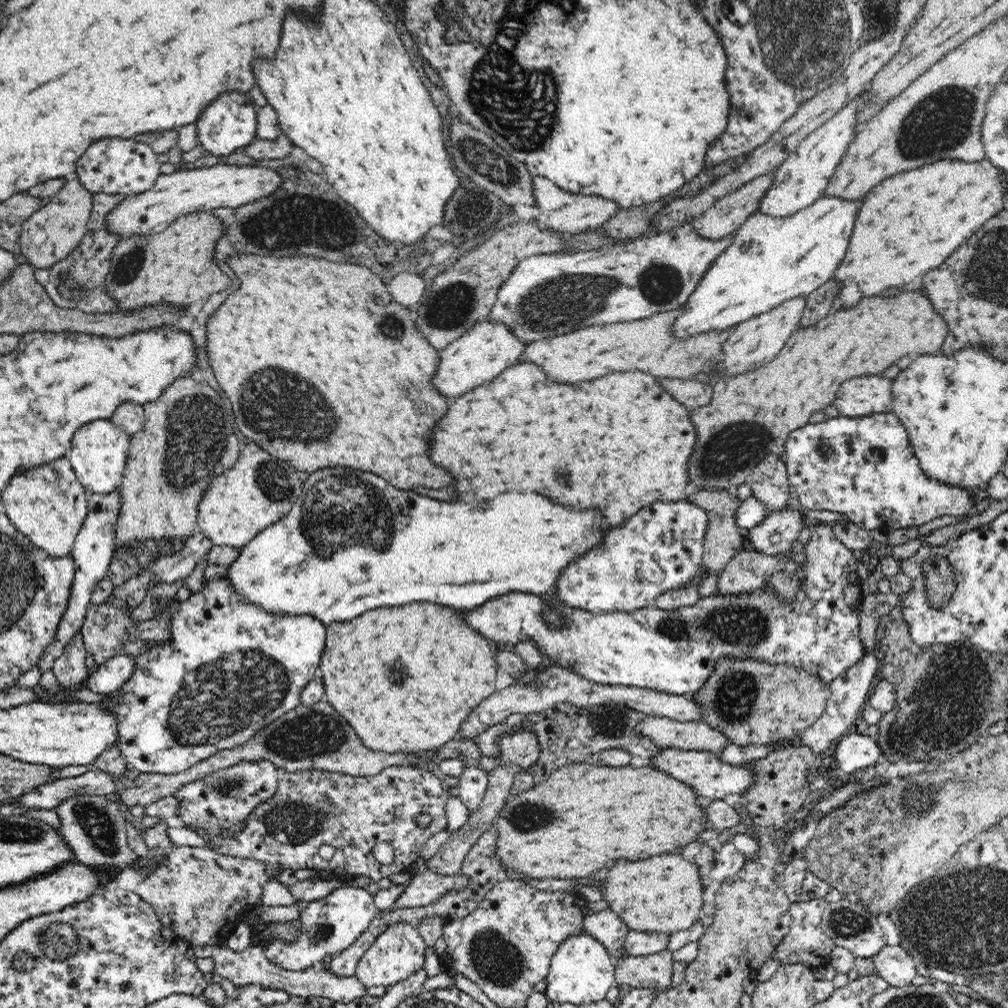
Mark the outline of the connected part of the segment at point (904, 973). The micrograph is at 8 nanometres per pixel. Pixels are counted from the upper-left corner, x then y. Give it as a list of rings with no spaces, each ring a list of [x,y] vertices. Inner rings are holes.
[[[885,945],[874,957],[874,972],[889,986],[902,988],[912,985],[917,975],[914,958],[901,946]]]

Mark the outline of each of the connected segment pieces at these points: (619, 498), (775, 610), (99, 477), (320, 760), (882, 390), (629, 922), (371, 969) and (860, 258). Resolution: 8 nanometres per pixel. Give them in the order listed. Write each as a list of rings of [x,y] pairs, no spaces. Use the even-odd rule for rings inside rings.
[[[519,362],[517,365],[512,365],[503,370],[492,382],[486,382],[484,386],[474,388],[472,392],[454,400],[454,404],[448,408],[446,416],[438,422],[438,426],[434,428],[434,434],[430,436],[430,458],[436,466],[442,466],[444,470],[452,472],[452,476],[456,478],[456,492],[458,492],[456,496],[460,502],[490,500],[502,492],[512,492],[512,490],[518,490],[518,492],[534,490],[534,492],[546,494],[548,498],[566,506],[568,510],[576,510],[576,506],[578,508],[598,506],[598,510],[608,516],[608,518],[600,520],[602,528],[614,528],[616,524],[626,520],[624,516],[636,514],[640,508],[649,506],[654,502],[686,500],[684,490],[690,490],[686,470],[688,470],[688,458],[693,452],[692,448],[694,448],[696,439],[696,427],[692,426],[692,421],[690,421],[689,407],[666,394],[650,374],[616,372],[616,374],[606,374],[602,378],[596,378],[592,382],[582,382],[582,384],[570,386],[570,384],[550,382],[538,366]]]
[[[814,522],[809,530],[812,531],[812,536],[804,545],[806,558],[802,566],[804,578],[801,579],[806,580],[806,590],[800,590],[793,605],[784,605],[784,601],[780,601],[772,591],[761,588],[756,592],[727,597],[714,594],[699,599],[694,606],[680,607],[673,611],[664,611],[651,605],[631,613],[594,613],[559,606],[544,595],[508,592],[492,598],[484,606],[462,612],[462,618],[496,648],[513,649],[519,642],[528,640],[538,648],[546,665],[554,664],[572,670],[598,684],[650,688],[670,695],[684,695],[696,692],[706,682],[706,678],[712,674],[714,662],[720,656],[753,656],[770,664],[791,664],[803,668],[824,682],[831,682],[858,664],[865,655],[858,629],[862,601],[861,578],[856,571],[857,559],[853,550],[842,543],[829,524]],[[554,607],[558,609],[558,615],[562,619],[560,626],[547,624],[543,617],[548,609]]]
[[[111,419],[88,422],[76,431],[71,448],[65,455],[82,486],[90,493],[108,494],[116,491],[125,472],[128,460],[129,435]]]
[[[325,699],[316,702],[316,704],[302,704],[296,706],[284,714],[281,718],[272,721],[250,736],[244,744],[232,746],[226,750],[218,750],[216,754],[202,758],[194,766],[182,770],[176,774],[162,773],[139,773],[134,780],[133,786],[124,790],[120,802],[126,802],[128,806],[142,804],[147,806],[156,802],[159,798],[175,795],[183,786],[205,779],[208,775],[214,774],[214,771],[234,766],[240,761],[258,762],[267,760],[274,763],[274,766],[284,771],[298,772],[299,770],[308,770],[311,768],[326,771],[327,773],[349,774],[353,777],[374,776],[382,772],[389,766],[405,767],[424,767],[429,761],[452,760],[462,756],[467,762],[477,764],[480,762],[481,750],[479,749],[476,737],[449,740],[444,746],[432,751],[429,756],[417,753],[385,753],[373,751],[366,748],[361,738],[356,734],[352,725],[344,720],[332,705]]]
[[[864,376],[844,382],[834,406],[841,415],[860,417],[892,410],[892,379],[886,376]]]
[[[662,854],[642,862],[618,860],[616,866],[608,870],[606,882],[595,885],[591,876],[576,881],[586,887],[597,887],[608,908],[614,911],[629,930],[635,932],[670,936],[688,930],[702,920],[700,909],[704,900],[698,865],[691,859],[685,860],[681,855]]]
[[[398,922],[382,932],[375,942],[366,950],[355,970],[355,978],[366,986],[372,987],[392,986],[408,980],[411,974],[422,970],[425,966],[426,944],[416,927]]]
[[[944,159],[940,162],[927,164],[916,169],[906,170],[902,174],[896,174],[892,178],[886,178],[886,182],[880,182],[878,186],[874,186],[874,190],[870,190],[864,198],[864,202],[860,204],[860,214],[856,216],[854,222],[854,229],[852,230],[852,236],[850,236],[850,242],[848,242],[848,248],[846,248],[846,254],[842,258],[842,262],[836,266],[834,274],[832,274],[832,281],[836,281],[838,288],[842,286],[840,290],[840,296],[838,296],[838,302],[842,308],[850,308],[850,306],[856,306],[862,298],[870,298],[870,296],[882,296],[884,290],[892,288],[892,286],[902,286],[902,284],[910,284],[912,280],[924,276],[926,272],[938,268],[962,242],[966,242],[966,238],[970,238],[986,220],[990,220],[997,212],[1007,207],[1004,200],[1006,196],[1006,183],[1002,181],[1003,170],[1000,167],[992,164],[989,160],[981,160],[980,162],[958,162],[956,159]]]

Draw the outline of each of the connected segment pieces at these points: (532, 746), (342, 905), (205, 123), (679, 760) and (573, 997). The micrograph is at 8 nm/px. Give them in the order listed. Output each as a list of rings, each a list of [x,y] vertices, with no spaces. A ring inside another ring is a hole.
[[[527,729],[512,734],[505,734],[497,740],[497,746],[499,746],[501,750],[499,754],[504,758],[505,762],[507,762],[505,765],[515,770],[528,770],[532,764],[538,760],[538,752],[540,752],[538,741],[536,741],[536,734]]]
[[[347,884],[337,888],[324,898],[312,900],[312,902],[295,900],[294,904],[298,909],[299,918],[288,922],[289,925],[292,925],[292,930],[297,930],[293,942],[288,943],[284,937],[278,937],[278,935],[273,934],[274,938],[270,943],[266,947],[262,947],[266,958],[270,962],[291,971],[303,971],[312,967],[320,967],[328,956],[342,954],[356,942],[356,939],[362,937],[362,934],[370,928],[372,920],[377,918],[380,913],[374,903],[373,896],[368,891],[359,887],[348,886]]]
[[[234,91],[222,94],[195,122],[199,142],[208,153],[216,156],[226,156],[236,149],[243,148],[257,138],[257,109],[253,100],[245,93]]]
[[[662,749],[660,752],[656,752],[654,756],[650,756],[648,765],[686,783],[696,793],[696,798],[700,798],[703,802],[722,799],[728,794],[740,795],[742,792],[746,792],[746,788],[754,780],[750,769],[744,769],[739,765],[726,764],[720,761],[712,751]]]
[[[581,932],[562,942],[554,954],[546,978],[545,996],[549,1003],[592,1004],[606,1000],[610,988],[616,983],[614,962],[607,949],[598,940]]]

